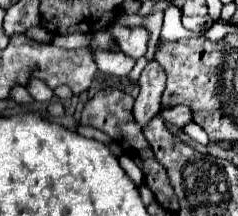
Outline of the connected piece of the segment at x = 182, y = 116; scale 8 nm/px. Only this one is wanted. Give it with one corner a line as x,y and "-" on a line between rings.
175,106
175,108
163,110
161,116
163,116
165,122
169,122
169,124
185,126
185,124
191,122
191,108
187,108
187,106

